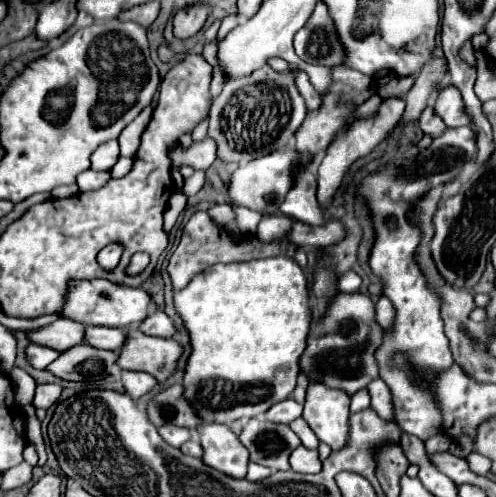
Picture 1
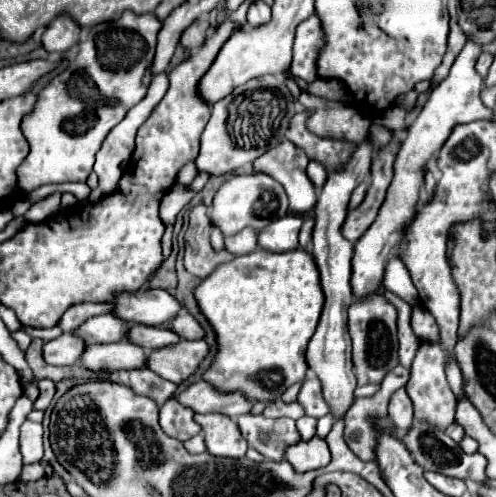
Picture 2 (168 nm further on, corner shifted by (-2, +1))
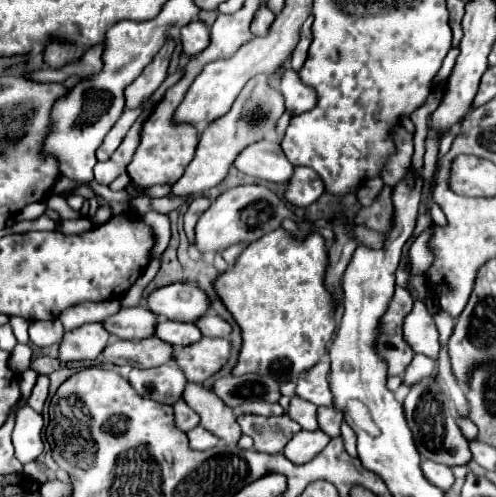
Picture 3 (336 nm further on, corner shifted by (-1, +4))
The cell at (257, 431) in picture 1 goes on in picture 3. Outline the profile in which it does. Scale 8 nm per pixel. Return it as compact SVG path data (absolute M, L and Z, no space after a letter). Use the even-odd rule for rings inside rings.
M241 413L237 417L237 423L241 425L241 431L255 441L255 449L261 453L281 453L283 447L289 443L289 439L301 431L301 427L289 417L263 417L263 415L251 415Z

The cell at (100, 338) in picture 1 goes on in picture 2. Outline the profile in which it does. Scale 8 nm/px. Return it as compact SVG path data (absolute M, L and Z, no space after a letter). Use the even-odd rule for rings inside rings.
M136 324L134 328L130 328L130 342L146 348L146 352L178 344L180 340L182 340L182 336L178 336L174 330L164 328L164 326Z

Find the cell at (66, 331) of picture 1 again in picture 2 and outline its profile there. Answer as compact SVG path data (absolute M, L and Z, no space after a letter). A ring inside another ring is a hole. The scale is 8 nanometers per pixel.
M94 316L90 320L86 320L76 334L82 336L86 340L86 344L102 344L102 342L120 342L128 338L128 330L130 330L130 322L118 318L118 316Z

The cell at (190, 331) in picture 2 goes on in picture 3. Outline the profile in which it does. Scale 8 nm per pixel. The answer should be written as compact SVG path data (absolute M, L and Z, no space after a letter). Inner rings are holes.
M205 315L201 317L201 321L193 321L193 323L201 329L203 337L227 337L231 333L229 323L225 323L217 315Z

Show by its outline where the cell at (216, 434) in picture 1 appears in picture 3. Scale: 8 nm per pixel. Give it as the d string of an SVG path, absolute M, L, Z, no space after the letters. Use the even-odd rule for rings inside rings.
M187 383L183 399L201 417L199 423L201 427L209 429L215 437L219 437L227 445L237 445L243 433L237 425L235 413L211 389L197 383Z

